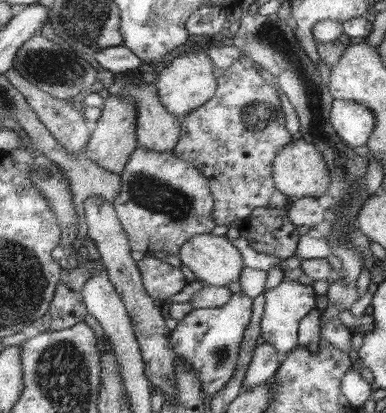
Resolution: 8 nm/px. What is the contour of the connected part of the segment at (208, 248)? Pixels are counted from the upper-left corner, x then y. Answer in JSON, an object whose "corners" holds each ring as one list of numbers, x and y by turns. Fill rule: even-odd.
{"corners":[[229,235,193,236,179,253,180,261,205,285,228,287,233,281,239,281,246,266,244,256]]}

